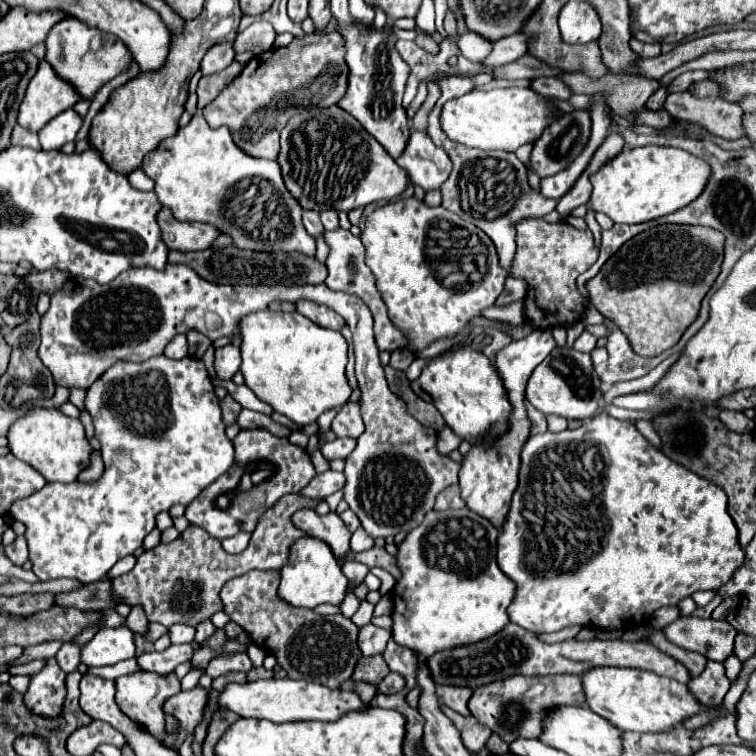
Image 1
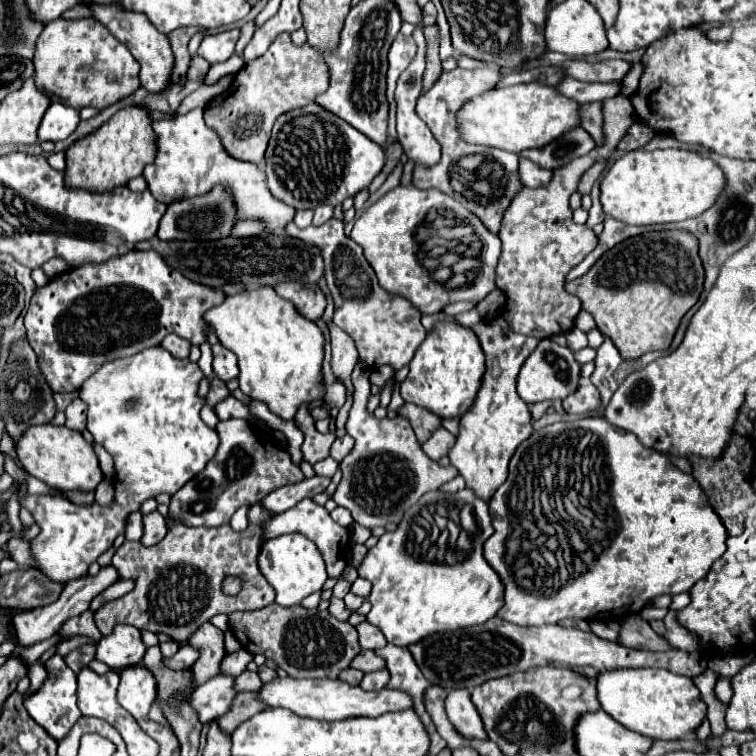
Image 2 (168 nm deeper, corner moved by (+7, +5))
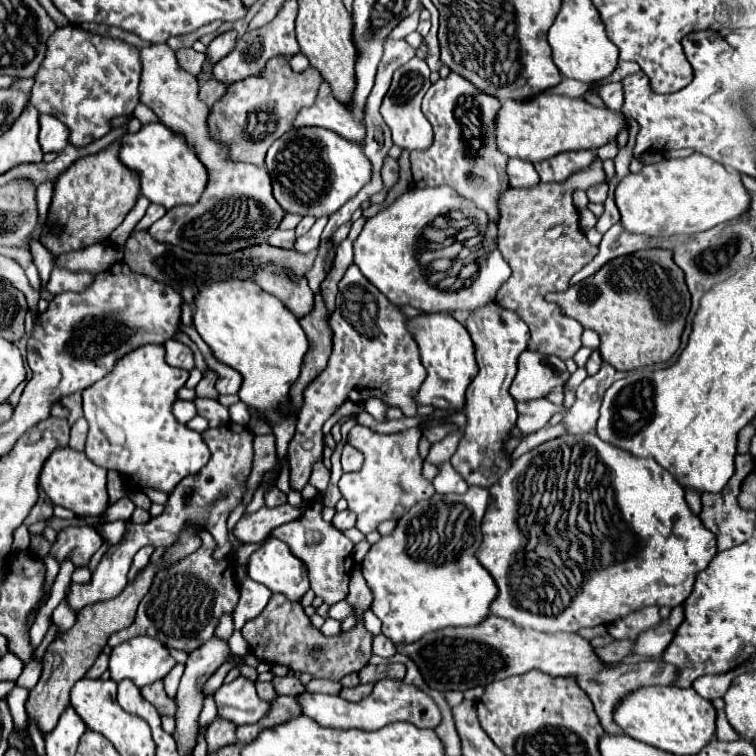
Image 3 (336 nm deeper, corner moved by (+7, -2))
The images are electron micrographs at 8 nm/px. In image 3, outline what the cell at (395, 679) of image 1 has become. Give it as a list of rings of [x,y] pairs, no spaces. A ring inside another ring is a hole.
[[[375,683],[357,685],[357,687],[353,687],[353,689],[341,689],[339,695],[341,695],[343,699],[347,699],[347,701],[361,701],[361,699],[365,699],[365,697],[371,695],[373,687],[375,687]]]

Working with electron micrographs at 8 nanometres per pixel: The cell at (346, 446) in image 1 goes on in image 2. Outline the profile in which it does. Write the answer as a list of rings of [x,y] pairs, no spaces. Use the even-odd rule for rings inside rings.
[[[345,436],[345,438],[333,442],[333,446],[331,446],[331,456],[333,456],[337,462],[341,462],[351,450],[353,450],[353,438],[351,438],[351,436]]]

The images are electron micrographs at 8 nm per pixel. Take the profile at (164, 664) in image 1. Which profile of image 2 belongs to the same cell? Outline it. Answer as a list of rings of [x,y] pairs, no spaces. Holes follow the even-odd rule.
[[[183,646],[171,660],[165,660],[169,668],[191,668],[199,658],[199,652],[191,646]]]

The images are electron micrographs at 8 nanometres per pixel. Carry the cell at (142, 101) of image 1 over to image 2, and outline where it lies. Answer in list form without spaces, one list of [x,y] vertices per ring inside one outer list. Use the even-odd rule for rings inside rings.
[[[123,108],[97,132],[67,148],[67,186],[83,190],[115,190],[115,186],[127,186],[131,178],[141,176],[143,168],[153,162],[155,152],[155,134],[151,130],[151,118],[147,110]]]

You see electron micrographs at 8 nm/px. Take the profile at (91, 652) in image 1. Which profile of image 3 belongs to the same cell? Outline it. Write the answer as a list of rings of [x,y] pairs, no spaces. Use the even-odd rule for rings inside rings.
[[[145,635],[131,637],[129,641],[113,647],[109,657],[109,671],[113,681],[119,683],[127,677],[139,687],[163,679],[171,665],[175,665],[175,659],[169,657],[167,647]]]

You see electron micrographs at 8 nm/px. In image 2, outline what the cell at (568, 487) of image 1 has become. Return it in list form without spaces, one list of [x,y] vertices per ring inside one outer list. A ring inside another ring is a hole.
[[[603,416],[597,418],[583,418],[575,422],[557,422],[551,426],[545,426],[537,432],[533,432],[513,454],[509,462],[509,476],[499,486],[499,490],[489,500],[489,514],[491,524],[495,532],[485,542],[483,556],[493,566],[493,570],[499,574],[503,586],[505,586],[505,604],[497,612],[499,618],[519,624],[519,626],[543,626],[543,624],[557,624],[565,618],[583,618],[583,620],[599,620],[609,616],[627,616],[631,612],[643,610],[651,598],[661,594],[681,594],[689,592],[689,588],[701,580],[713,562],[723,556],[725,552],[725,540],[727,530],[723,528],[717,514],[707,504],[705,492],[697,486],[695,478],[691,474],[681,472],[677,466],[671,464],[671,460],[663,454],[657,454],[651,448],[645,448],[635,434],[613,428]]]

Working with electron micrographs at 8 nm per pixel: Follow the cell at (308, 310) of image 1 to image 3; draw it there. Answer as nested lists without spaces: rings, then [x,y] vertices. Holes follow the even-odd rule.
[[[263,269],[263,273],[255,277],[255,283],[267,293],[281,299],[283,305],[289,307],[289,311],[299,319],[309,315],[315,309],[315,293],[311,291],[305,277],[287,277],[287,275],[279,275],[275,271]]]

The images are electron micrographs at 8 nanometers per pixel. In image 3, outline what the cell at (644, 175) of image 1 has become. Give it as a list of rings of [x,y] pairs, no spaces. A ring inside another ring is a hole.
[[[693,153],[685,159],[661,159],[645,165],[639,173],[627,173],[617,189],[615,203],[621,213],[621,227],[647,237],[691,235],[731,221],[749,209],[751,197],[737,171]]]

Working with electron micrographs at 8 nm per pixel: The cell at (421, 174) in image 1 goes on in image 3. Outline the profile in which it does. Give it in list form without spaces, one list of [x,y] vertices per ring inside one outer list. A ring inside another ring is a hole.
[[[413,57],[411,61],[407,61],[405,65],[401,65],[395,71],[391,89],[381,105],[381,115],[393,133],[393,143],[407,151],[427,151],[433,145],[433,129],[431,129],[429,121],[425,119],[425,115],[421,113],[421,99],[427,93],[427,89],[431,87],[429,73],[431,71],[429,71],[427,63],[419,57]]]

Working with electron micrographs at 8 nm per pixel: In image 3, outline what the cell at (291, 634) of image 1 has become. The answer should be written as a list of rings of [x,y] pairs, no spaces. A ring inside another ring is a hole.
[[[361,563],[350,576],[349,593],[346,601],[355,607],[357,625],[349,633],[339,633],[335,637],[325,637],[319,629],[311,625],[311,619],[305,615],[301,603],[285,601],[285,597],[273,595],[267,607],[241,629],[241,635],[249,643],[253,655],[265,663],[287,665],[295,673],[311,673],[315,679],[333,679],[339,681],[349,673],[357,673],[371,659],[371,639],[373,635],[363,627],[363,613],[371,608],[371,591],[361,573]]]

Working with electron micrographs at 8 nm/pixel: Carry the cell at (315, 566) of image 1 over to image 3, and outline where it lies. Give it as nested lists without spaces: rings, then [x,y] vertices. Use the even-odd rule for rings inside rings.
[[[267,539],[265,545],[251,555],[247,567],[251,579],[263,583],[273,593],[285,595],[289,601],[301,601],[311,589],[305,563],[279,539]]]

